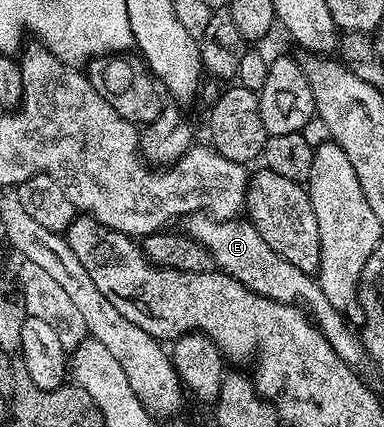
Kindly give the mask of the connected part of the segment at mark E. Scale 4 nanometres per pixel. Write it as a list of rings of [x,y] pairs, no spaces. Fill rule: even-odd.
[[[201,212],[189,215],[184,225],[185,233],[210,251],[213,263],[221,273],[237,279],[248,290],[258,295],[303,308],[344,363],[353,368],[360,368],[360,365],[367,363],[364,343],[354,330],[350,330],[351,325],[344,315],[338,313],[330,300],[323,295],[319,283],[311,275],[290,264],[288,260],[277,256],[251,222],[244,218],[216,219]]]

